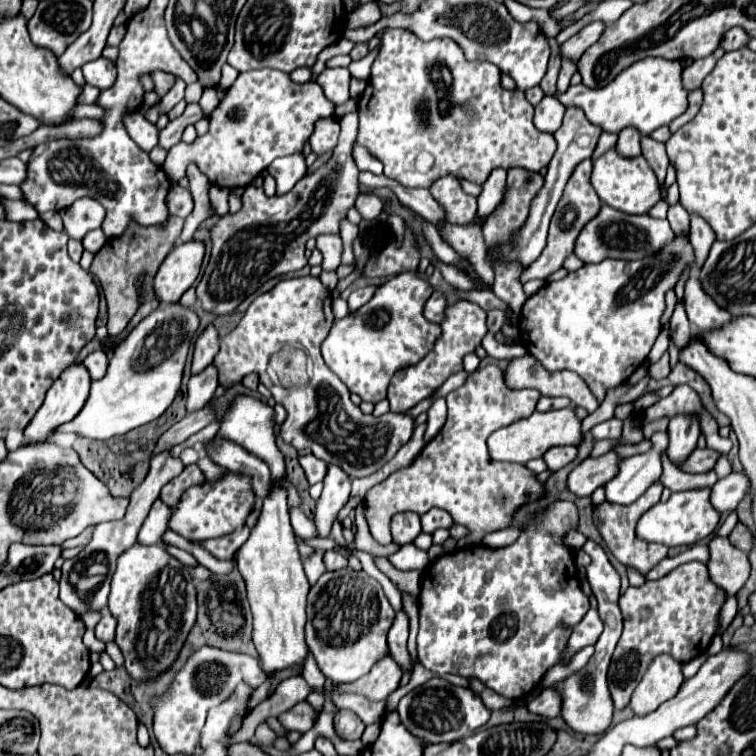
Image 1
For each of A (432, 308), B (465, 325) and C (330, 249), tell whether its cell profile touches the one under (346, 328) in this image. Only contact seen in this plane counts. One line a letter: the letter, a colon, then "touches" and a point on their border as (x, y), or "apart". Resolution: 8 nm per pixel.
A: touches (423, 313)
B: touches (416, 362)
C: apart

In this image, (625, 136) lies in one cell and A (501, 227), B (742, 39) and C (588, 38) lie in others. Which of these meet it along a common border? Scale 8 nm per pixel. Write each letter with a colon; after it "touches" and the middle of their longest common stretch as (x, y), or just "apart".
A: apart
B: apart
C: apart

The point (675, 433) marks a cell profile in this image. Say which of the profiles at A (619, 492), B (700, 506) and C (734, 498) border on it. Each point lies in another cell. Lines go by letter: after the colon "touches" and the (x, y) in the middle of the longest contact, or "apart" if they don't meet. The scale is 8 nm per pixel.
A: touches (667, 441)
B: apart
C: apart

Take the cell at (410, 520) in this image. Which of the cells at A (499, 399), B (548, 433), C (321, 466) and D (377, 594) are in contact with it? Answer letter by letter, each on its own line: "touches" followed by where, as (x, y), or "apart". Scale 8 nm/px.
A: touches (400, 512)
B: apart
C: apart
D: apart

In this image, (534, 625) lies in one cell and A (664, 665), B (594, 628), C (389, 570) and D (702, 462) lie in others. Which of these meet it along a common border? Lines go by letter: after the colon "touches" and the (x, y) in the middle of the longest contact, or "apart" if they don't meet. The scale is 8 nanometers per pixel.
A: apart
B: touches (571, 633)
C: touches (419, 583)
D: apart

